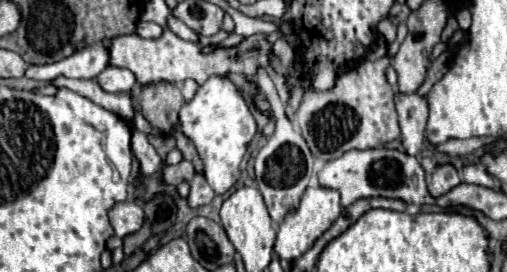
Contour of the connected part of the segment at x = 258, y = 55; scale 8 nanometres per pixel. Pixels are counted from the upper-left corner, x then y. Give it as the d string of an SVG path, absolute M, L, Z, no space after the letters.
M170 30L164 32L160 38L146 40L136 34L130 36L118 36L110 42L112 48L112 66L128 68L136 74L138 84L156 84L156 80L172 80L174 84L182 84L186 78L194 78L198 84L204 84L210 76L226 76L228 72L254 78L260 68L270 66L272 42L268 42L268 34L254 34L246 36L236 46L216 46L210 52L202 52L200 42L188 42L172 34Z

